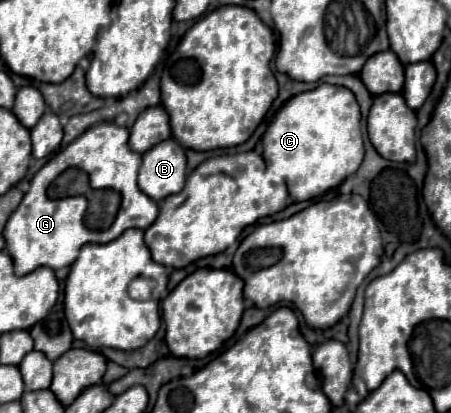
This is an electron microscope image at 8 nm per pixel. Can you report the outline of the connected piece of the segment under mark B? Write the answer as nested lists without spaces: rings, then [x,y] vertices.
[[[178,140],[158,142],[144,156],[138,172],[138,186],[152,200],[162,200],[182,190],[186,180],[186,156]]]

